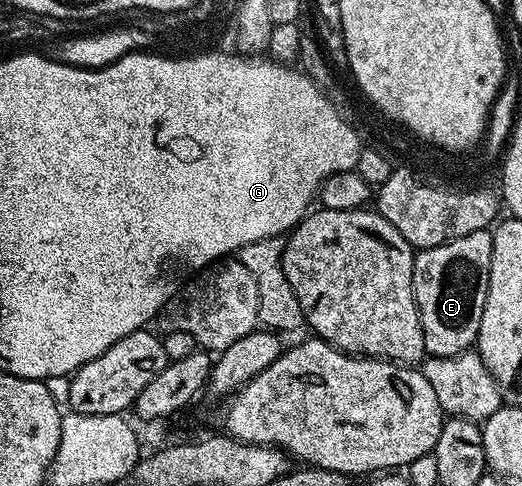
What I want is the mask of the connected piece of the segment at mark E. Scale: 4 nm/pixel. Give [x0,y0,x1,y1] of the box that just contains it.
[413,228,493,356]

